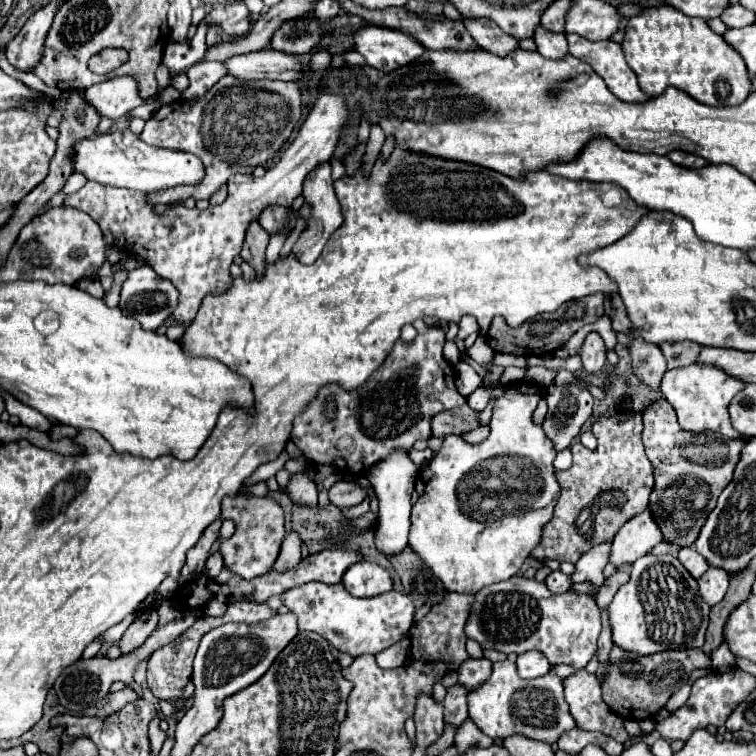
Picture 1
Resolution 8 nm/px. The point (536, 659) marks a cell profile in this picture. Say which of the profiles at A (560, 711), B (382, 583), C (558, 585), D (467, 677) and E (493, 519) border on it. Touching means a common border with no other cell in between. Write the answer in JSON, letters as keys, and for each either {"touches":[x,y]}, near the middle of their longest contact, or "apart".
{"A":{"touches":[528,678]},"B":"apart","C":"apart","D":"apart","E":"apart"}

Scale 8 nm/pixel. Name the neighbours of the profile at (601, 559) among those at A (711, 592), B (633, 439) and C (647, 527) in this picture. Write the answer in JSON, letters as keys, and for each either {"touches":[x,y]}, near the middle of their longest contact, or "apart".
{"A":"apart","B":{"touches":[592,548]},"C":{"touches":[611,551]}}

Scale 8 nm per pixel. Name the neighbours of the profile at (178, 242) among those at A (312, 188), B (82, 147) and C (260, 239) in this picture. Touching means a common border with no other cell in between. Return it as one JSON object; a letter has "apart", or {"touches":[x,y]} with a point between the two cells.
{"A":{"touches":[310,171]},"B":{"touches":[116,186]},"C":{"touches":[244,235]}}

